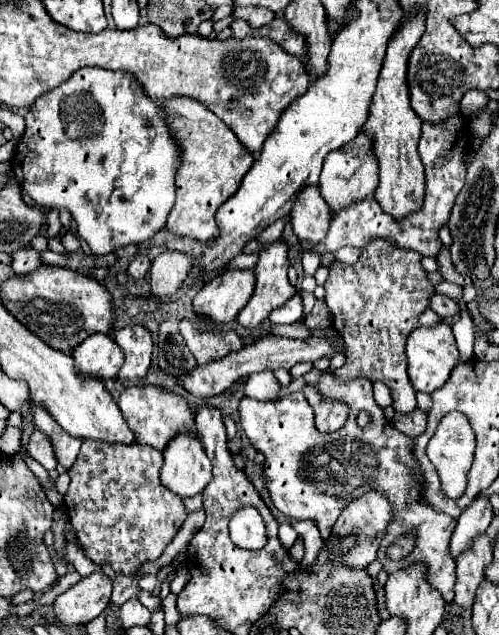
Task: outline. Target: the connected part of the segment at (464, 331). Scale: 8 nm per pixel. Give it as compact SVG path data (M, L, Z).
M461 309L461 319L453 325L453 335L455 335L455 341L457 341L457 351L459 351L459 363L463 363L465 359L469 361L473 357L473 321L467 313L467 309Z

